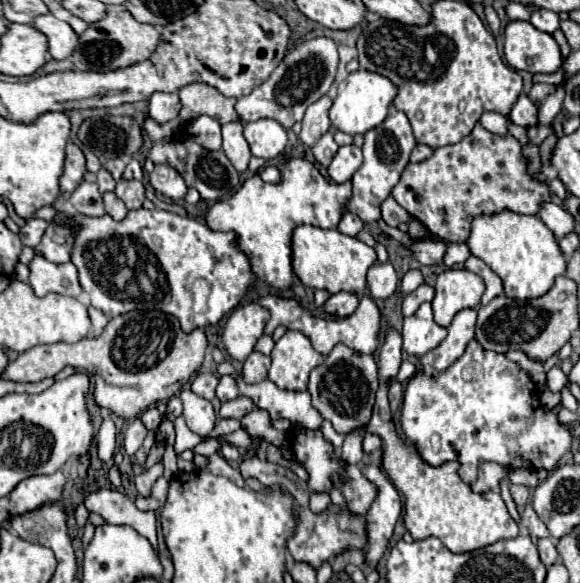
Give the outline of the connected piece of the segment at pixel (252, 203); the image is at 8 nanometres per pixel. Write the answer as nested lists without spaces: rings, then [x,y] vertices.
[[[290,158],[280,168],[282,180],[278,184],[258,184],[258,174],[248,178],[236,194],[228,200],[216,202],[208,214],[206,224],[210,230],[224,232],[232,230],[240,250],[252,258],[252,270],[262,280],[274,288],[286,290],[292,284],[290,266],[290,236],[300,224],[312,224],[320,228],[336,228],[344,216],[344,206],[352,198],[352,182],[336,184],[326,180],[318,168],[306,158]]]

